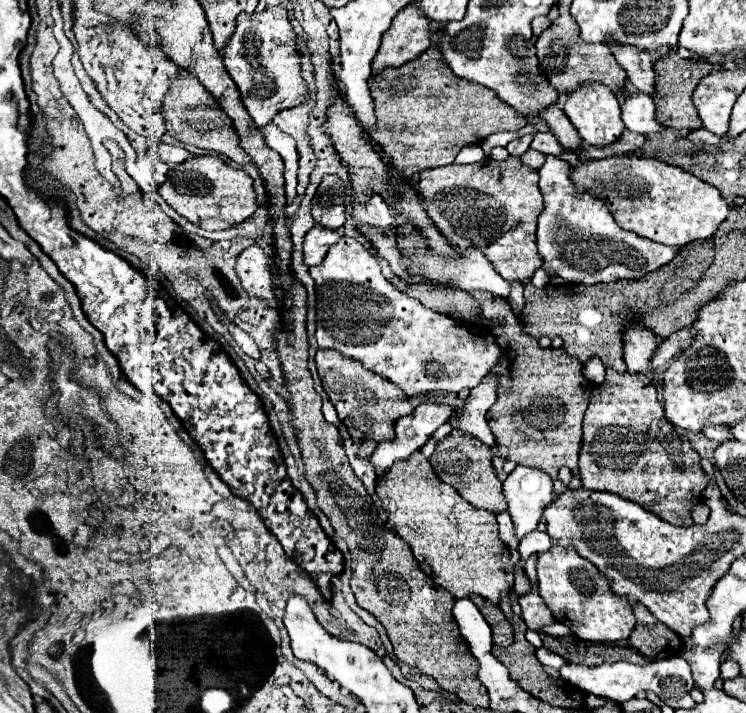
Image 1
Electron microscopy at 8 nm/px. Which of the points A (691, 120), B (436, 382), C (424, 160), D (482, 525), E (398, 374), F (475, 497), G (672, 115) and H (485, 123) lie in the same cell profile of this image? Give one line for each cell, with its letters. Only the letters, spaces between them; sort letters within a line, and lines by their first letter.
A G
B E
C H
D
F

